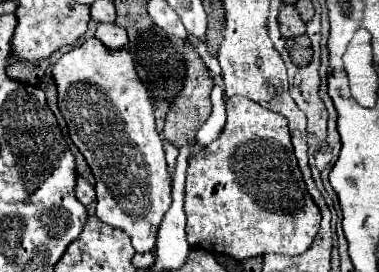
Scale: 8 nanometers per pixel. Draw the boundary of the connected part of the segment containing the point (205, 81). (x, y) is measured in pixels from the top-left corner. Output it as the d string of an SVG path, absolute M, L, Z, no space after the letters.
M186 41L186 81L180 91L180 95L174 99L168 115L166 115L166 127L162 131L162 139L166 143L172 143L174 147L188 145L194 141L194 133L200 129L200 125L206 121L210 115L210 89L212 89L212 77L210 71L206 69L204 61L198 57L194 47Z

